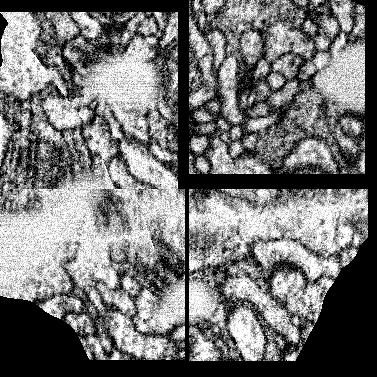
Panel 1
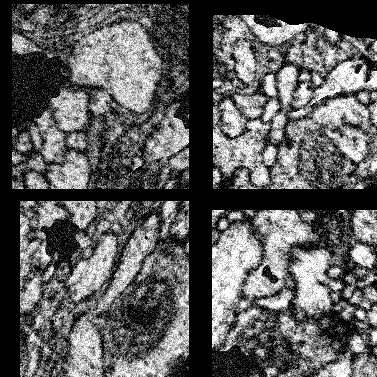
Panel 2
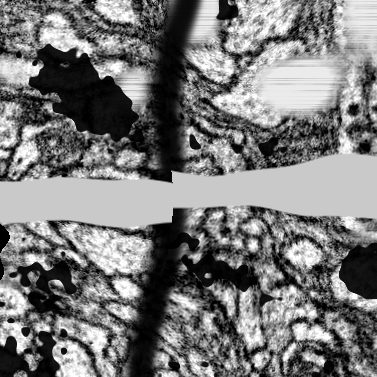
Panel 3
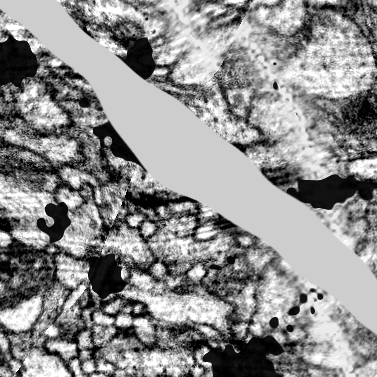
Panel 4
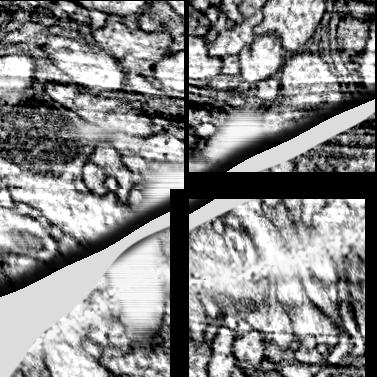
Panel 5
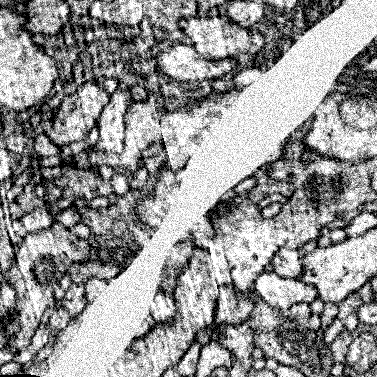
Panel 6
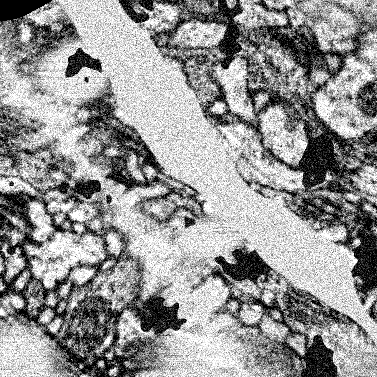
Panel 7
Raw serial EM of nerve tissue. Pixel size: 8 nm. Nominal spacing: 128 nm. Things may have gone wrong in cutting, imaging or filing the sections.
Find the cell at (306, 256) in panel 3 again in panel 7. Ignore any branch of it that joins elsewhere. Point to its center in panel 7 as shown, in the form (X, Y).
(368, 180)

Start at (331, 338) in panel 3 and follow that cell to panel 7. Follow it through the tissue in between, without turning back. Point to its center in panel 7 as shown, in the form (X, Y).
(334, 233)

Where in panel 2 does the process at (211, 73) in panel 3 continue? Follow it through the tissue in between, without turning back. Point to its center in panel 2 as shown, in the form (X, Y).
(71, 107)

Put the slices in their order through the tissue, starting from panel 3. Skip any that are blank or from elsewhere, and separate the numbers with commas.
3, 1, 4, 2, 5, 6, 7

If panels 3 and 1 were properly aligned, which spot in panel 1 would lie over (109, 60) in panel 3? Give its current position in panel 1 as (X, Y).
(243, 308)

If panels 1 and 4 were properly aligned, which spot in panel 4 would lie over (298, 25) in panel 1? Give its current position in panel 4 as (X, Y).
(111, 371)

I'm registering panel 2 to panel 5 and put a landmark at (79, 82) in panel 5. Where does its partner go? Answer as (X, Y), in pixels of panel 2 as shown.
(112, 262)

